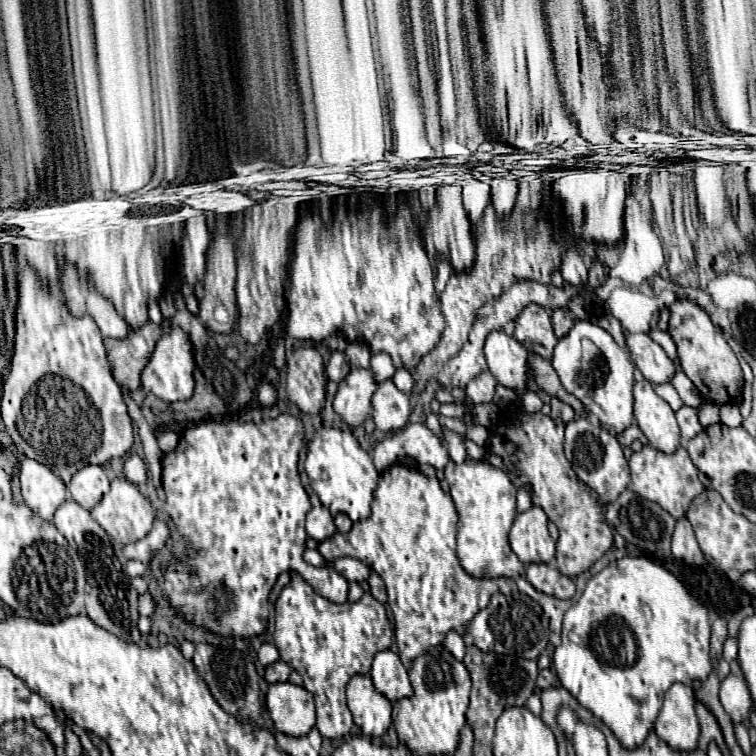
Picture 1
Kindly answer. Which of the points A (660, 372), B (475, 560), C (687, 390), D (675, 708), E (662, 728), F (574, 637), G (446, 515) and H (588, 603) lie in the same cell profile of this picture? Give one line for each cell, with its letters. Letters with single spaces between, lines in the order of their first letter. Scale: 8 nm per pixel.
A
B
C
D E
F H
G

